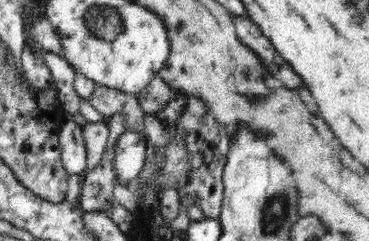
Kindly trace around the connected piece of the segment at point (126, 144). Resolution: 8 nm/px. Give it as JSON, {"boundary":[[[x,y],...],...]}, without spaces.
{"boundary":[[[125,131],[111,145],[113,175],[121,185],[135,181],[145,164],[146,137],[133,131]]]}

